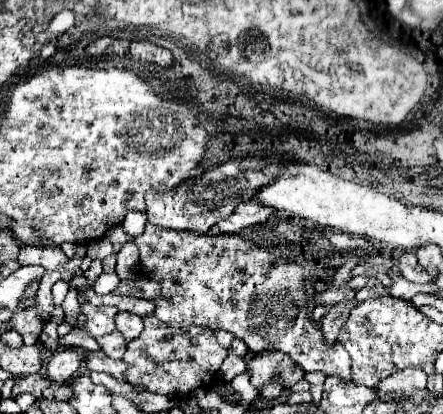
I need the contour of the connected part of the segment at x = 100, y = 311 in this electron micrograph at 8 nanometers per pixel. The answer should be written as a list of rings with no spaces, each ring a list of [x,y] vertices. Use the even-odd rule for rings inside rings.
[[[82,304],[82,312],[86,316],[86,324],[78,326],[80,330],[88,332],[90,336],[98,338],[108,332],[112,332],[114,326],[114,316],[118,314],[116,306],[92,306],[92,304]]]

